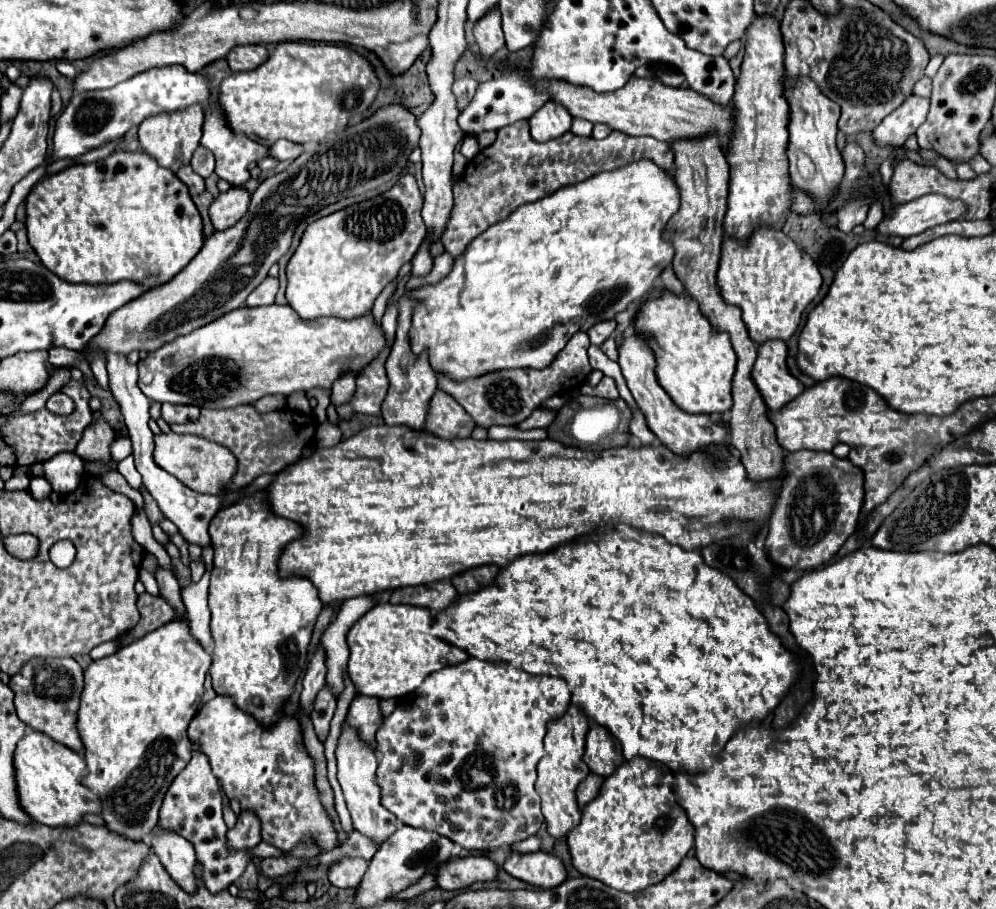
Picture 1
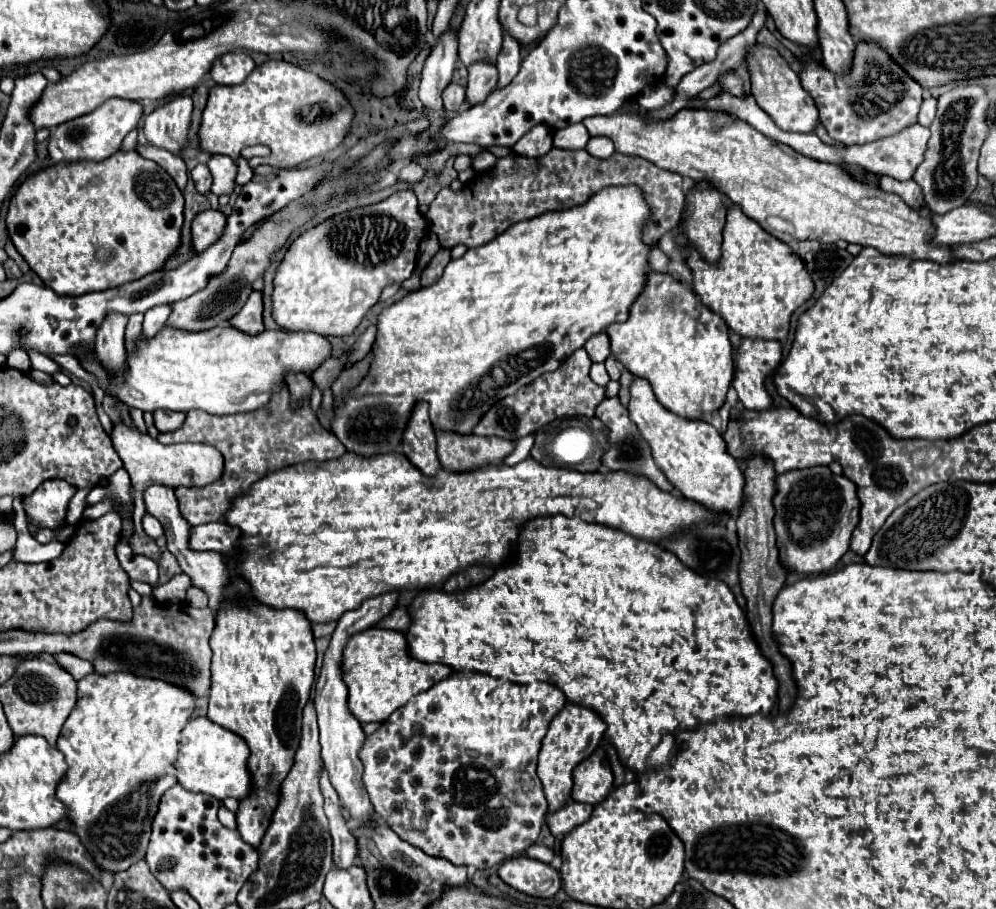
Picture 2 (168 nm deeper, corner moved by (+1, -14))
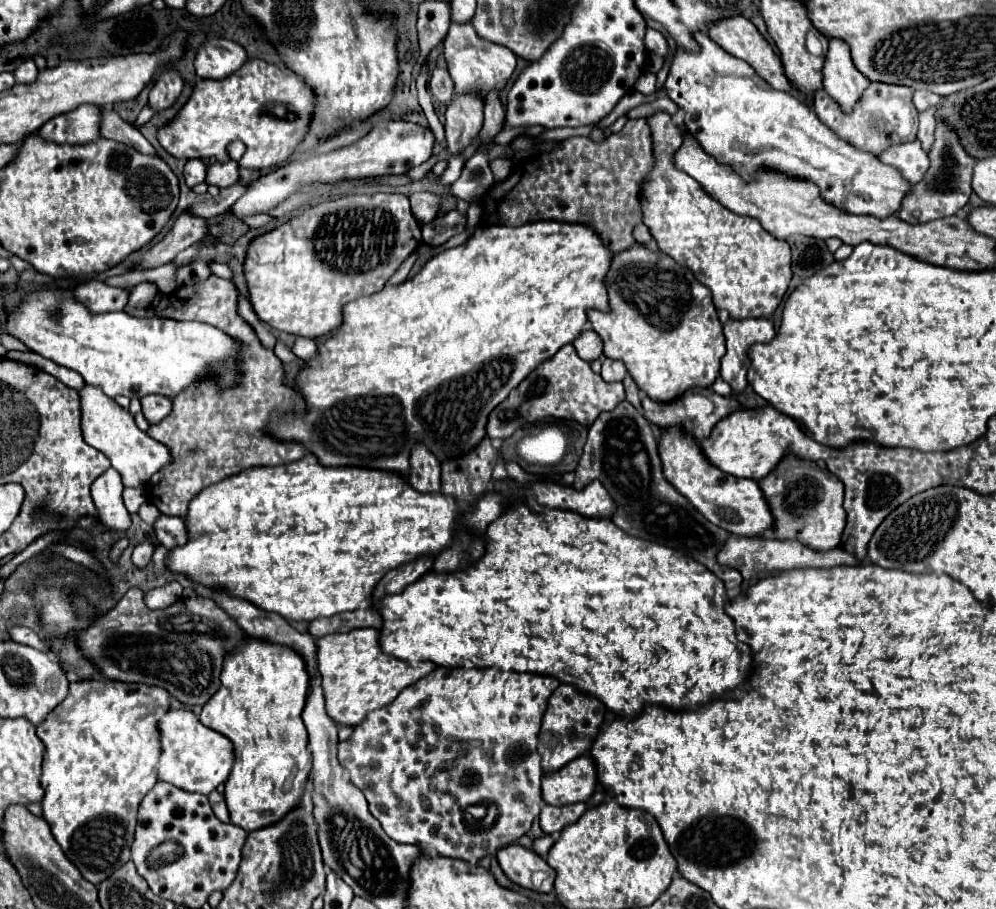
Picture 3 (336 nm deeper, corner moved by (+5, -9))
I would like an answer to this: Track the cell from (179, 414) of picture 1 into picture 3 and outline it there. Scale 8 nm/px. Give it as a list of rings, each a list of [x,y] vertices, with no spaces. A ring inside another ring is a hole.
[[[149,395],[149,397],[143,397],[141,399],[141,405],[143,405],[143,415],[145,419],[153,425],[153,423],[161,423],[169,411],[173,409],[173,403],[171,399],[167,397],[157,397],[157,395]]]

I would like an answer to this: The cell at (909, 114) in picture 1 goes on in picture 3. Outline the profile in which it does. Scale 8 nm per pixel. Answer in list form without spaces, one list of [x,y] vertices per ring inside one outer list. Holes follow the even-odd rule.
[[[917,139],[907,141],[907,143],[899,143],[899,145],[891,145],[885,151],[881,151],[877,157],[881,163],[899,169],[899,173],[909,183],[921,181],[925,169],[929,167],[927,153],[921,147],[921,141],[917,141]]]

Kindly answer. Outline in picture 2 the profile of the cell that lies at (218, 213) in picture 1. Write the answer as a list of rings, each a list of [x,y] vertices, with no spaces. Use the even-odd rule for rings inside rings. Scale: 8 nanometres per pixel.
[[[203,210],[191,222],[193,250],[203,252],[211,242],[215,242],[225,228],[225,216],[219,210]]]

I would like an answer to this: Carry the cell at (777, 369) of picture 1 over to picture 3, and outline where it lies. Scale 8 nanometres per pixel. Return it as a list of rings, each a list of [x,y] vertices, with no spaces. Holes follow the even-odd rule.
[[[733,321],[723,327],[727,339],[727,353],[721,361],[721,377],[735,393],[747,389],[747,371],[751,367],[749,347],[755,343],[769,343],[775,337],[771,321]]]

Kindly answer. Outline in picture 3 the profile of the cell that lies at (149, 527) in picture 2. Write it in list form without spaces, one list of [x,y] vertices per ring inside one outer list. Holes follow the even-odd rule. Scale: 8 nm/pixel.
[[[125,489],[125,491],[123,491],[123,497],[125,497],[125,507],[127,507],[127,511],[129,511],[131,515],[137,513],[139,507],[147,501],[143,489]]]

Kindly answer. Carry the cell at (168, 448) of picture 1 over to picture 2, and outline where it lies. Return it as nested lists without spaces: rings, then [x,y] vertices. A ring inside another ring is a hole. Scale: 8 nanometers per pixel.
[[[115,424],[111,434],[109,434],[113,448],[117,450],[119,458],[123,460],[123,468],[127,470],[133,486],[133,523],[135,533],[147,537],[142,527],[142,518],[146,512],[143,500],[143,492],[151,484],[163,484],[169,488],[175,486],[207,486],[215,480],[221,478],[223,472],[223,456],[217,448],[209,444],[171,444],[165,446],[159,440],[151,438],[149,434],[139,432],[135,426],[125,426],[125,424]]]

